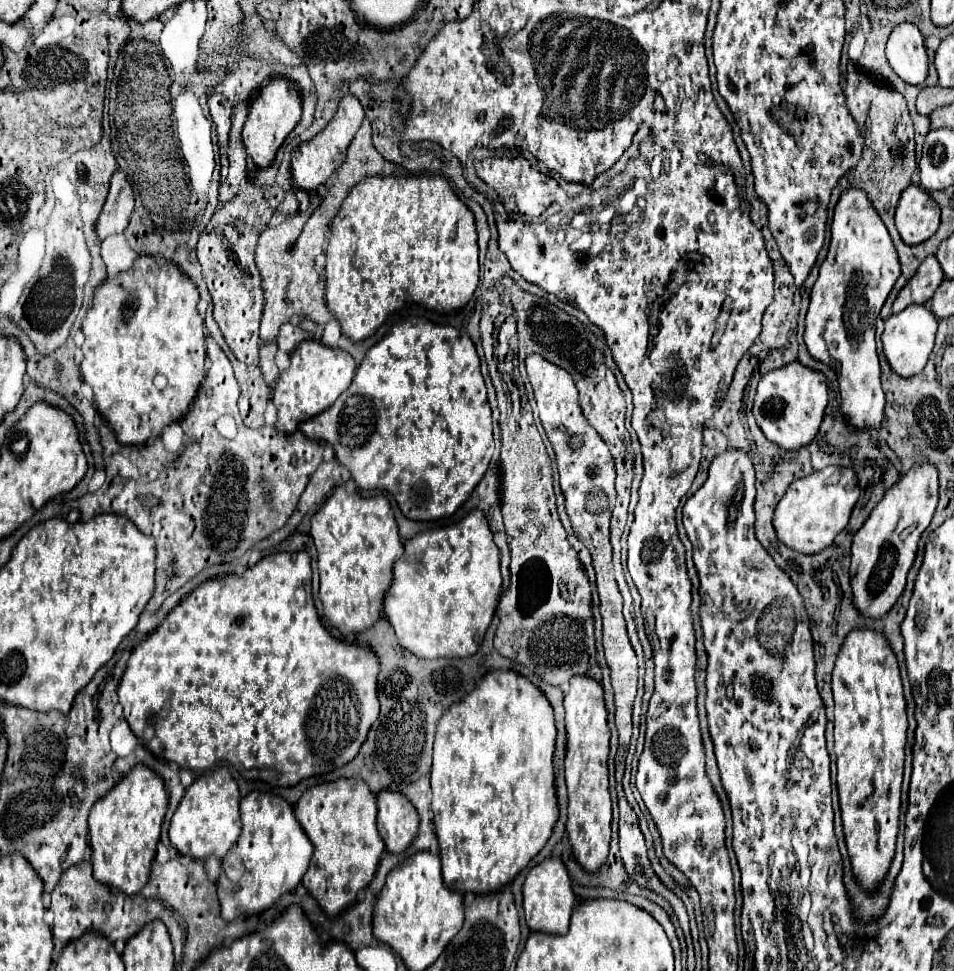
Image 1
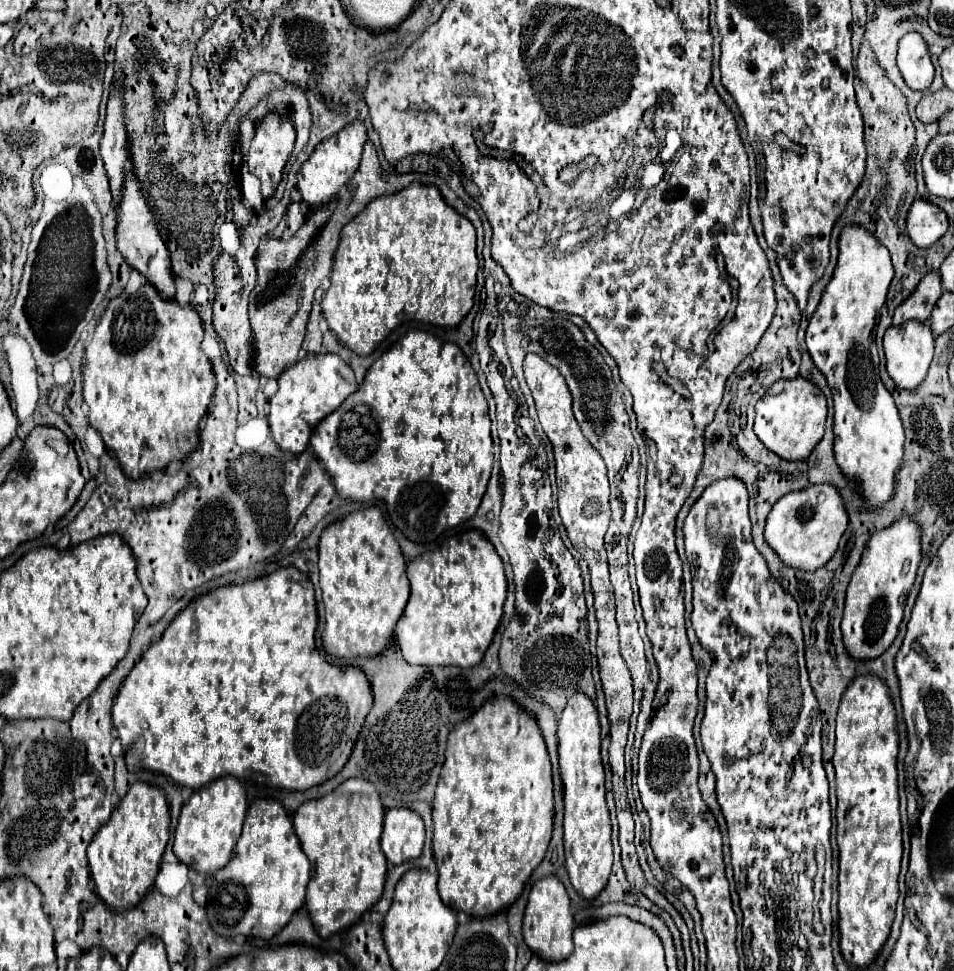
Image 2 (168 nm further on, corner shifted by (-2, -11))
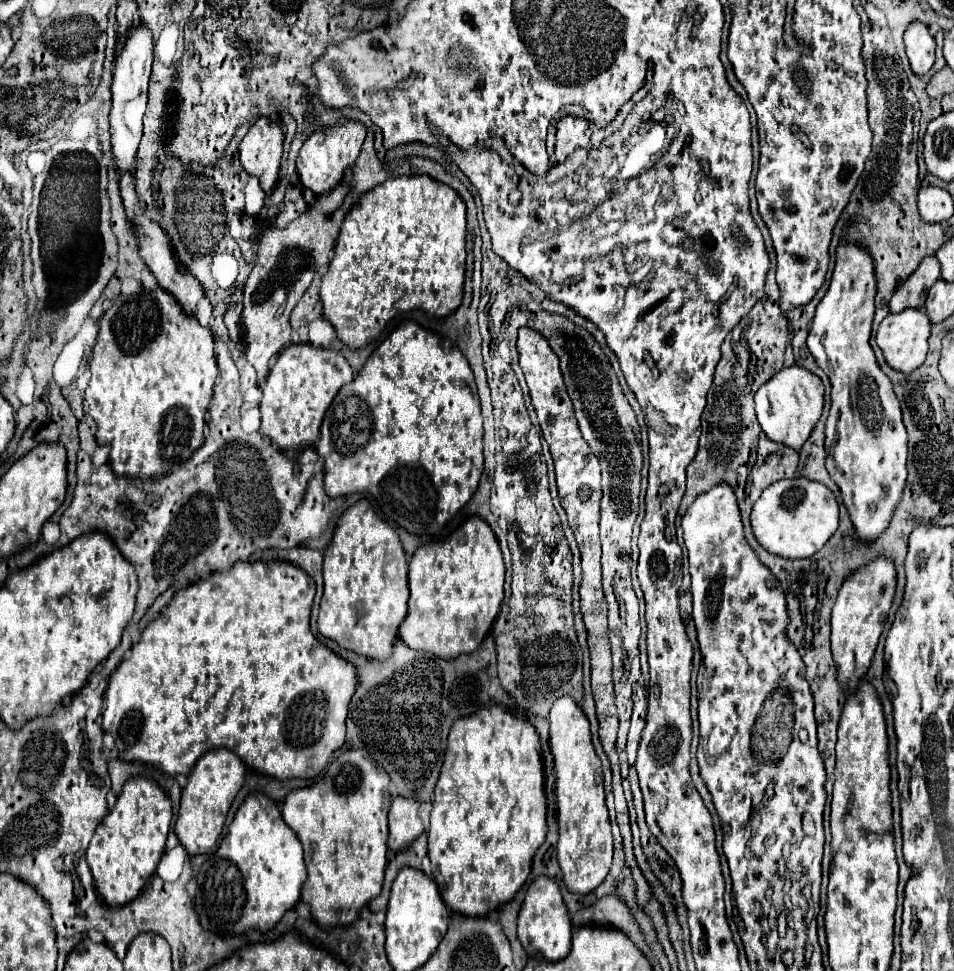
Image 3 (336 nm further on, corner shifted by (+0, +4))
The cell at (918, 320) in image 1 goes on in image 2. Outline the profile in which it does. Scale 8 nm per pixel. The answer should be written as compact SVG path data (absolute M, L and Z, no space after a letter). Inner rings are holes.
M907 321L899 327L889 327L883 337L883 349L887 359L887 373L901 389L915 389L927 375L933 359L933 333L927 323Z

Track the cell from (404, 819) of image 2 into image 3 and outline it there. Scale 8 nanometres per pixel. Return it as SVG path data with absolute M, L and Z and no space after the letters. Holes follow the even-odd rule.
M403 796L393 798L389 810L389 848L393 852L405 850L423 830L425 828L419 816L419 802Z

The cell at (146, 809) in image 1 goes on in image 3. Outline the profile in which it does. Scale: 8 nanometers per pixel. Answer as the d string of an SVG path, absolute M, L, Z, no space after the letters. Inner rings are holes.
M135 776L125 782L115 808L109 810L107 816L101 820L101 824L95 828L95 834L87 848L87 864L93 872L95 888L97 888L99 896L105 900L105 904L119 906L119 904L127 904L139 896L139 892L145 886L145 882L149 880L149 876L155 874L157 862L165 848L167 832L171 826L171 816L173 816L171 814L171 798L159 788L159 784L155 780Z

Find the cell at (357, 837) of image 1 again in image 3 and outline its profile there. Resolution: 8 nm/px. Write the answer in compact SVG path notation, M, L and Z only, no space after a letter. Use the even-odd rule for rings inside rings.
M347 750L329 764L327 774L319 782L287 794L283 802L283 820L299 836L307 862L307 880L301 888L301 898L311 906L311 916L321 926L351 924L361 906L379 896L387 864L387 812L387 776L373 764L365 750Z

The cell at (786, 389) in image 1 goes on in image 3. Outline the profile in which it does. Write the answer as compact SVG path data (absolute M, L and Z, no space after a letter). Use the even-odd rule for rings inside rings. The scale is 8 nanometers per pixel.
M789 366L779 370L773 378L769 378L755 394L755 412L759 426L773 440L785 446L799 450L823 412L823 382L809 370L799 366Z

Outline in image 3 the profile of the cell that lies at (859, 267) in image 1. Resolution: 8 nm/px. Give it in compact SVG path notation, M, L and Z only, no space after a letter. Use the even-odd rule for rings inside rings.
M841 242L837 246L837 262L833 270L833 278L827 294L819 302L809 336L807 346L817 360L819 368L831 380L831 412L825 426L825 450L827 450L827 470L831 478L837 482L843 494L843 502L849 510L855 534L861 540L875 540L889 524L893 508L897 506L907 478L907 432L901 422L899 400L893 392L891 380L883 374L877 364L877 358L869 346L871 322L875 312L875 264L867 248L861 248L857 242Z

